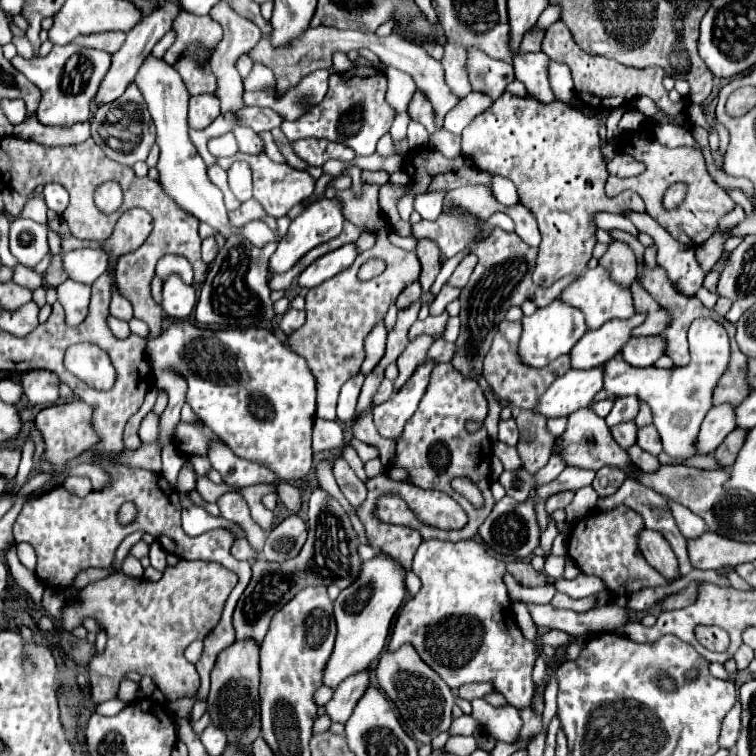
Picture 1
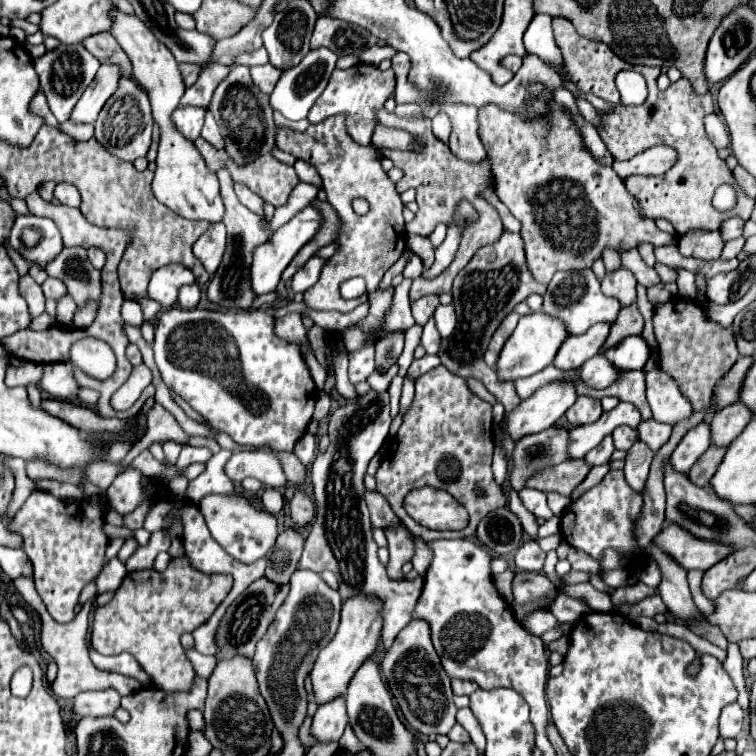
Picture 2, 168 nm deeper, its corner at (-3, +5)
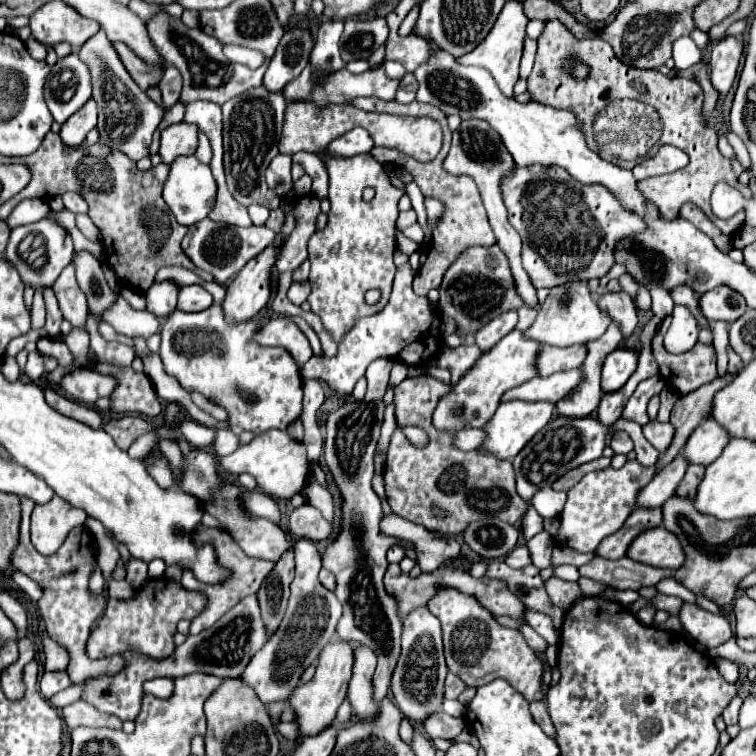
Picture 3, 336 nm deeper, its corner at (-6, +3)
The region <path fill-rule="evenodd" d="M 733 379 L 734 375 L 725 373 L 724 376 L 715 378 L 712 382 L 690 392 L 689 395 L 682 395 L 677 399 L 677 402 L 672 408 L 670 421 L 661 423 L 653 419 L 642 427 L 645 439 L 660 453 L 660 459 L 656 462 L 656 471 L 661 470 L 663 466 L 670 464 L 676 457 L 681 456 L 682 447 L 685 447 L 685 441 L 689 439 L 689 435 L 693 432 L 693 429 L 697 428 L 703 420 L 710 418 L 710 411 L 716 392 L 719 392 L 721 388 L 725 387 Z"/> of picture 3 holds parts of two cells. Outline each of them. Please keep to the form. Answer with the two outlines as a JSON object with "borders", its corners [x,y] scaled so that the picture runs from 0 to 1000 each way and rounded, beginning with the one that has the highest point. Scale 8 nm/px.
{"borders":[[[[967,493],[948,499],[911,522],[902,522],[896,528],[886,548],[886,561],[893,565],[892,579],[878,601],[868,611],[868,623],[888,612],[894,604],[901,603],[902,591],[906,591],[907,581],[925,563],[930,556],[939,553],[943,526],[947,519],[971,501]]],[[[864,554],[849,565],[849,570],[853,581],[876,602],[885,594],[885,589],[892,579],[893,565],[886,561],[886,557],[874,560]]]]}

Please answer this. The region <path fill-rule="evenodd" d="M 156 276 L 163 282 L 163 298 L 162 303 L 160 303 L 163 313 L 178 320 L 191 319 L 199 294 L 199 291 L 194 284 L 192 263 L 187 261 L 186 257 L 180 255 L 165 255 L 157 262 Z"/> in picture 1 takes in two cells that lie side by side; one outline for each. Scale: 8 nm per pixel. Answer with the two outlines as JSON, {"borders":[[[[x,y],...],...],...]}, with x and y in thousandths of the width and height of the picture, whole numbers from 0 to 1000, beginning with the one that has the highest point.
{"borders":[[[[225,336],[212,341],[206,352],[206,365],[217,373],[226,362],[235,362],[246,377],[258,378],[255,352],[246,340]]],[[[226,362],[214,377],[216,394],[212,405],[216,414],[235,423],[253,422],[262,398],[261,380],[246,377],[235,362]]]]}

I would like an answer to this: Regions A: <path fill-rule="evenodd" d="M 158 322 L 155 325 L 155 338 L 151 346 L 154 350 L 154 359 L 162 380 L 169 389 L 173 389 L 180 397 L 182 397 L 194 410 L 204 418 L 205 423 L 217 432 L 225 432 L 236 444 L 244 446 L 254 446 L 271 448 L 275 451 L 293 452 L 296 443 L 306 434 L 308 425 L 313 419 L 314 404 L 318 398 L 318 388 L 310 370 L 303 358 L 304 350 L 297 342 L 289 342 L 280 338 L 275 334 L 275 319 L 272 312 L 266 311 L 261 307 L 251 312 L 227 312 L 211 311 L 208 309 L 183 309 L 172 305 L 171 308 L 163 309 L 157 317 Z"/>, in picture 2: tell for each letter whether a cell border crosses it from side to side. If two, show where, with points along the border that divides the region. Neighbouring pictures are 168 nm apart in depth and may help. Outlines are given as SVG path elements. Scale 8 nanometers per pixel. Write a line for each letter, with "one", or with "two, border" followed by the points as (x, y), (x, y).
A: one

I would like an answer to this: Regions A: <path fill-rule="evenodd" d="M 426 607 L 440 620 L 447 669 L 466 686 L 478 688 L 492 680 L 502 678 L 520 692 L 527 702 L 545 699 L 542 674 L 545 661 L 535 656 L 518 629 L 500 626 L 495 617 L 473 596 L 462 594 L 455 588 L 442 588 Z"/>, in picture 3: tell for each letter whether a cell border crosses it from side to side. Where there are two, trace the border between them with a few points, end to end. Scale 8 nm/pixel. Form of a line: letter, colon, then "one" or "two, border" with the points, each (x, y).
A: one

